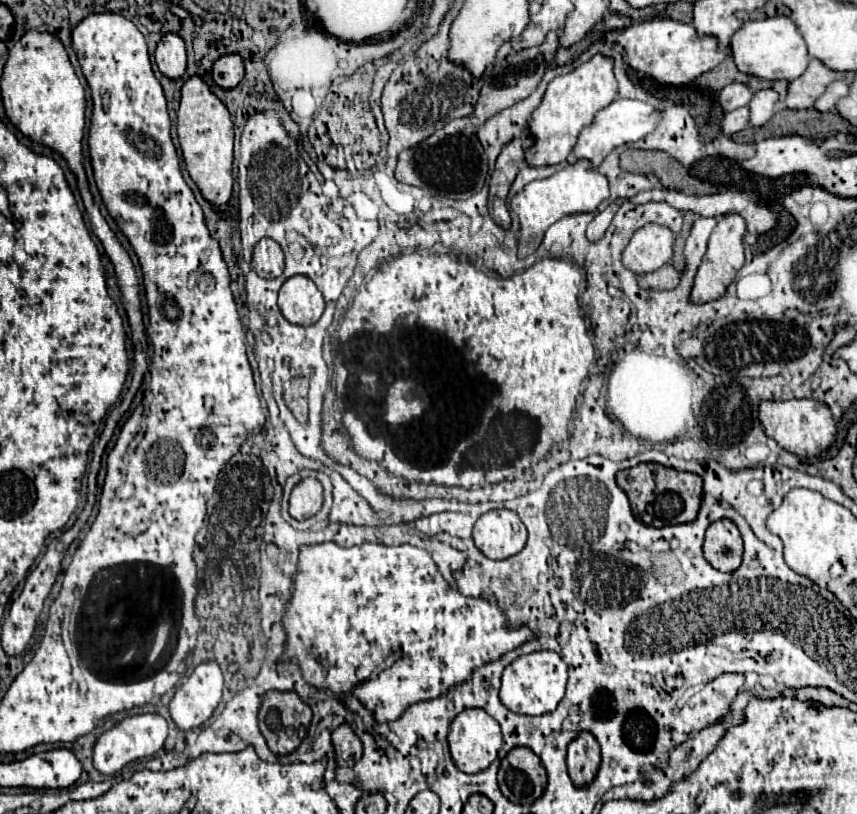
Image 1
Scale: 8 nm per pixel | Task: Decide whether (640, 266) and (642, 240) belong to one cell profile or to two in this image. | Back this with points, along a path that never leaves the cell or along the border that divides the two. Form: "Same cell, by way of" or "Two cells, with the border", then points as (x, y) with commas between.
Same cell, by way of (645, 254)

